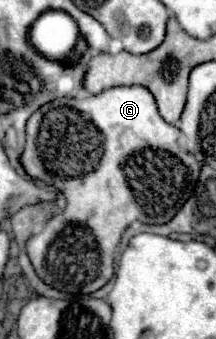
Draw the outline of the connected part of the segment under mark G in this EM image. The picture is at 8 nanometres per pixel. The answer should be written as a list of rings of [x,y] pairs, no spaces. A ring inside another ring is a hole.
[[[88,48],[81,59],[73,65],[64,66],[64,64],[58,61],[58,64],[60,64],[60,78],[58,78],[58,81],[60,81],[60,83],[68,83],[68,96],[56,98],[56,100],[52,100],[52,102],[48,102],[48,104],[40,106],[40,108],[28,118],[28,124],[26,124],[26,146],[24,146],[24,152],[20,154],[20,162],[22,162],[24,170],[26,170],[32,178],[44,180],[46,184],[54,186],[56,190],[60,190],[60,192],[66,196],[66,208],[64,208],[64,212],[58,214],[58,216],[54,216],[54,218],[50,218],[40,234],[28,238],[28,242],[26,242],[26,252],[28,252],[28,256],[30,256],[30,262],[32,262],[32,266],[34,266],[36,274],[38,274],[46,284],[50,284],[50,286],[54,286],[54,288],[58,288],[58,290],[62,290],[62,292],[68,292],[68,294],[92,294],[92,292],[96,292],[98,288],[102,288],[102,286],[112,278],[112,274],[114,274],[114,248],[116,248],[116,244],[120,242],[120,236],[122,236],[122,232],[126,230],[126,226],[128,226],[130,222],[134,222],[134,220],[140,220],[140,222],[144,222],[144,224],[166,224],[168,220],[172,220],[172,216],[182,208],[182,204],[184,204],[184,202],[190,198],[190,194],[194,192],[194,184],[196,184],[198,174],[200,174],[200,162],[198,162],[198,158],[180,148],[180,144],[178,144],[180,130],[178,130],[174,124],[168,124],[168,122],[158,114],[156,100],[154,100],[152,92],[148,92],[148,88],[144,88],[144,86],[116,86],[116,88],[108,88],[108,90],[104,90],[104,92],[100,92],[100,94],[90,94],[90,92],[88,92],[86,96],[80,96],[80,92],[86,90],[86,88],[84,88],[84,76],[86,76],[86,72],[88,72],[88,62],[90,62],[96,54],[102,54],[102,52],[98,52],[98,50],[94,50],[94,48]],[[128,158],[134,158],[134,188],[130,186],[128,176],[126,176],[126,170],[124,170],[124,168],[126,168],[124,162],[126,162]]]

